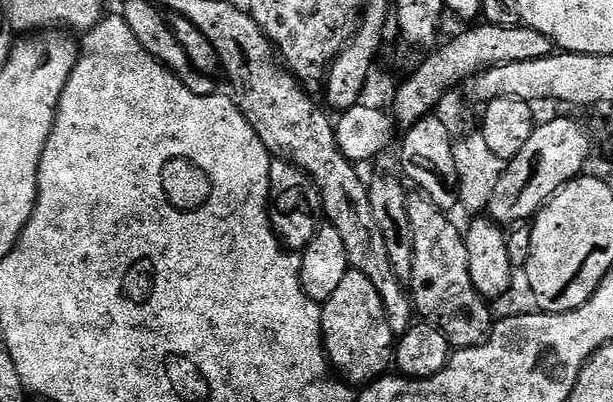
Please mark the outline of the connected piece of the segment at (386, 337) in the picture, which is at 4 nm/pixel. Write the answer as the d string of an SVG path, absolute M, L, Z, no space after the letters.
M353 270L344 274L332 298L322 304L322 335L327 360L351 386L362 386L379 379L378 367L391 359L396 343L394 331L388 326L384 314L384 302L380 302L380 294L376 294L376 286L372 286L364 274Z

